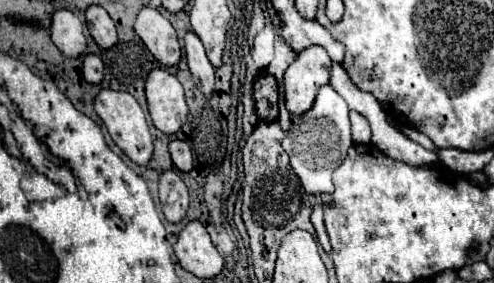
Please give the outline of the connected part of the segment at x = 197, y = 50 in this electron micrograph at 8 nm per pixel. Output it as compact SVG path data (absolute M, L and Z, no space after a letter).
M190 31L184 35L184 49L186 49L186 61L190 67L190 73L198 85L198 89L206 97L210 97L214 91L214 67L208 61L208 57L204 53L204 45L196 33Z

